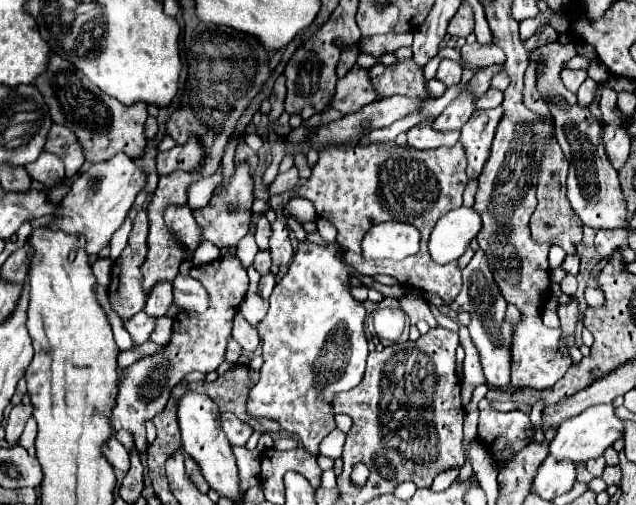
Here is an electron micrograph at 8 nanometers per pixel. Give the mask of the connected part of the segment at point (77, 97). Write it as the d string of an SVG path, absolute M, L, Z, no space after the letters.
M58 54L50 56L46 70L36 78L34 84L50 106L52 120L68 126L78 136L88 162L104 162L118 152L124 152L130 158L136 158L144 152L144 122L148 116L144 102L138 102L134 106L122 106L122 102L98 90L98 86L94 86L74 64Z

